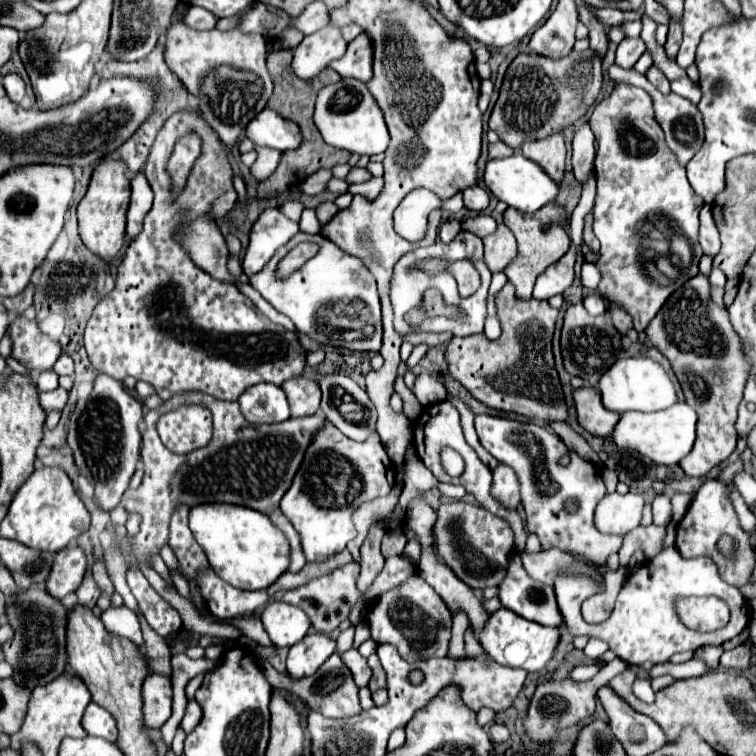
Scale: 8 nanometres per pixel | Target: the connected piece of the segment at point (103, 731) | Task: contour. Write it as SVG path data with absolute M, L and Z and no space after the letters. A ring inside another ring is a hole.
M96 702L88 704L84 718L82 718L82 728L86 730L88 736L100 736L108 742L116 742L118 738L114 716L106 712L102 706L98 706Z

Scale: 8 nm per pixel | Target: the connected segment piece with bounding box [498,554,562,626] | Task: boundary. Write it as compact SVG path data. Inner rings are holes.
M510 554L508 558L508 574L498 586L498 598L504 608L522 618L544 626L562 624L554 590L538 580L532 580L522 568L518 554Z

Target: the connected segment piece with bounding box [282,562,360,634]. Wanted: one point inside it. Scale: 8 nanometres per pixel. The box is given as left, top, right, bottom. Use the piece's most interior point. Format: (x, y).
(328, 600)

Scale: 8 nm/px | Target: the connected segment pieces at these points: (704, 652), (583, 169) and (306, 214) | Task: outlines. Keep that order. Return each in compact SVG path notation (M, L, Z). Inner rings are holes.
M706 646L706 648L700 648L694 652L694 658L702 660L710 670L716 670L718 668L718 658L724 650L720 646Z
M582 124L576 130L572 142L572 168L580 184L584 184L590 178L592 162L594 162L594 134L588 124Z
M304 208L302 212L302 218L300 218L300 230L302 232L308 232L308 234L316 234L320 232L320 222L316 218L316 212L312 208Z

